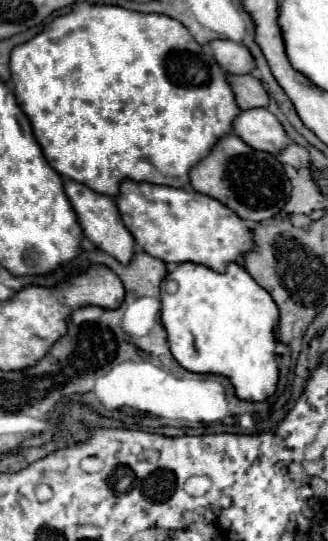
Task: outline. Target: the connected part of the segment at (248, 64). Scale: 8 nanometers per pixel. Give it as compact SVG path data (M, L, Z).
M212 40L208 46L214 52L216 62L230 74L248 74L254 68L254 58L244 44L232 40Z

